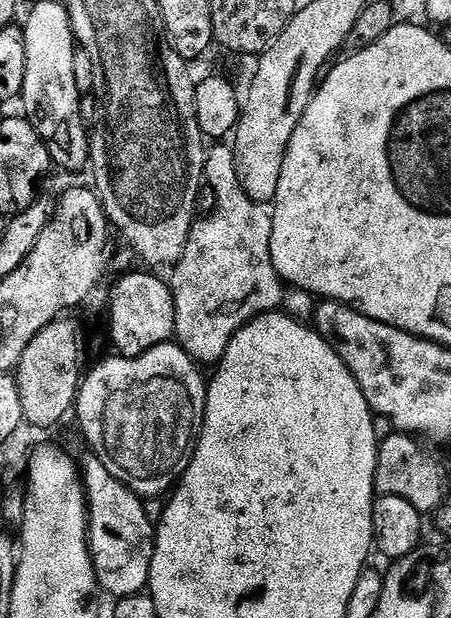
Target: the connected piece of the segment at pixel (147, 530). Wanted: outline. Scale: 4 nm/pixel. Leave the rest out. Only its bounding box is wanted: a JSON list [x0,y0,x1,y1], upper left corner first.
[85,458,157,598]

